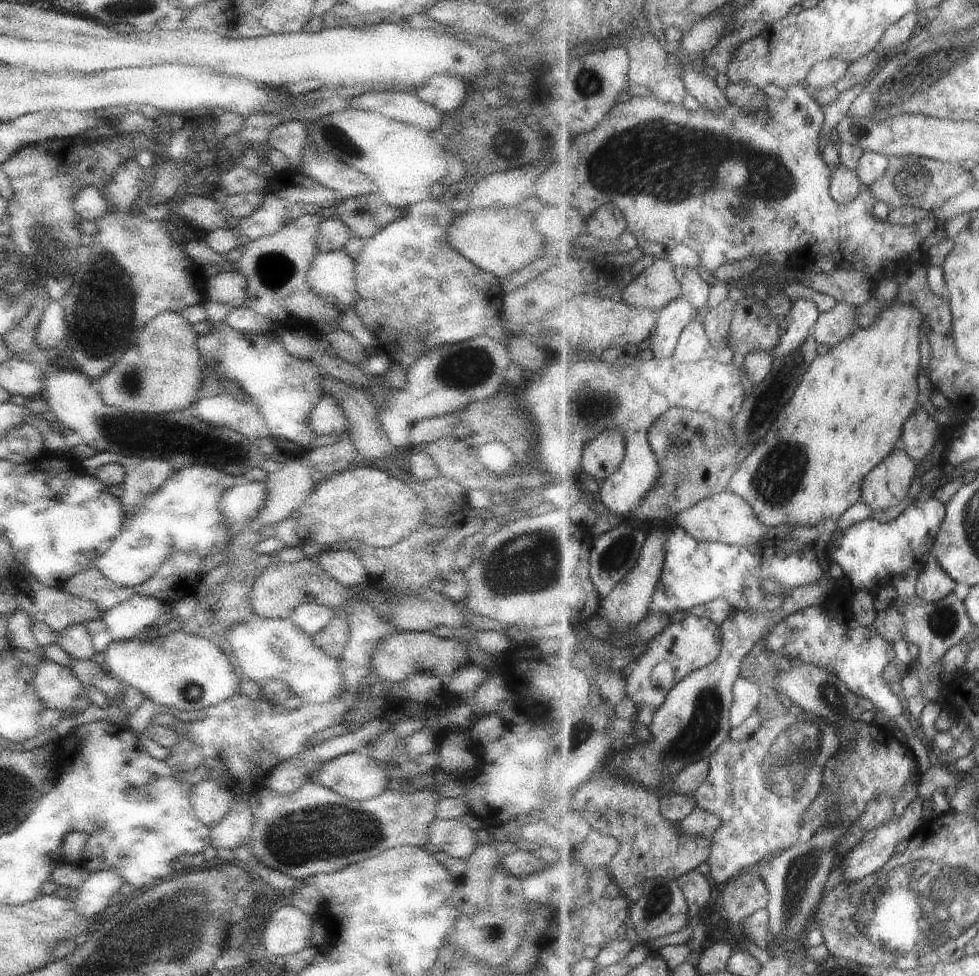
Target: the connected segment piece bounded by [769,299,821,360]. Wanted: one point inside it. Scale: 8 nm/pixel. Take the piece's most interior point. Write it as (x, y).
(795, 328)

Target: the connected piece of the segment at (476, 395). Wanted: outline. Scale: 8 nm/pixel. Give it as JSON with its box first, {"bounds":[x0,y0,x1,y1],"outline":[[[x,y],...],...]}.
{"bounds":[377,335,509,451],"outline":[[[485,335],[442,347],[431,347],[417,359],[405,375],[407,386],[396,390],[377,409],[380,427],[391,446],[399,451],[409,445],[411,425],[422,418],[438,417],[465,409],[473,401],[484,401],[505,387],[505,371],[509,364],[506,342]]]}

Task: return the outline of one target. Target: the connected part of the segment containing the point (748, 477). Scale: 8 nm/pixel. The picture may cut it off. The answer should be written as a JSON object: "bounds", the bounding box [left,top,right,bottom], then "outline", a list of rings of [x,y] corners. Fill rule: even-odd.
{"bounds":[726,298,924,528],"outline":[[[893,298],[881,312],[880,318],[875,324],[868,328],[859,327],[851,336],[848,336],[834,347],[830,347],[829,352],[825,355],[819,355],[802,374],[797,390],[779,413],[775,424],[743,460],[732,480],[729,481],[726,490],[734,492],[747,500],[756,510],[760,521],[765,526],[769,526],[769,528],[771,526],[773,528],[775,526],[783,526],[783,524],[813,527],[821,524],[821,520],[825,520],[825,518],[838,519],[849,508],[856,505],[862,495],[865,477],[896,450],[897,442],[902,440],[904,424],[909,420],[909,417],[912,417],[912,414],[916,413],[922,400],[919,394],[919,386],[917,386],[917,374],[919,374],[919,364],[921,364],[921,348],[919,346],[921,346],[921,337],[923,335],[924,318],[922,311],[915,304],[897,303]]]}

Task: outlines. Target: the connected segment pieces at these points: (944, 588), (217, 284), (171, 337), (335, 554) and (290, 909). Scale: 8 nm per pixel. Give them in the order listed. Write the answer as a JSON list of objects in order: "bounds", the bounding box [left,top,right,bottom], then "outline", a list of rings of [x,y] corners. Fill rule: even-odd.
[{"bounds":[916,555,960,603],"outline":[[[929,555],[916,580],[916,594],[928,603],[943,600],[960,587],[944,567],[936,561],[935,556]]]},{"bounds":[205,271,247,307],"outline":[[[220,271],[207,278],[205,292],[211,301],[240,307],[247,296],[246,278],[239,271]]]},{"bounds":[95,313,203,414],"outline":[[[181,313],[156,314],[121,358],[95,383],[103,402],[125,410],[125,414],[167,414],[189,408],[203,393],[199,390],[203,368],[196,347],[197,337]]]},{"bounds":[316,548,368,587],"outline":[[[323,548],[316,557],[319,566],[341,586],[352,587],[368,581],[368,571],[351,550]]]},{"bounds":[261,905,311,957],"outline":[[[293,905],[273,909],[261,938],[268,953],[286,957],[308,947],[311,942],[311,919]]]}]

